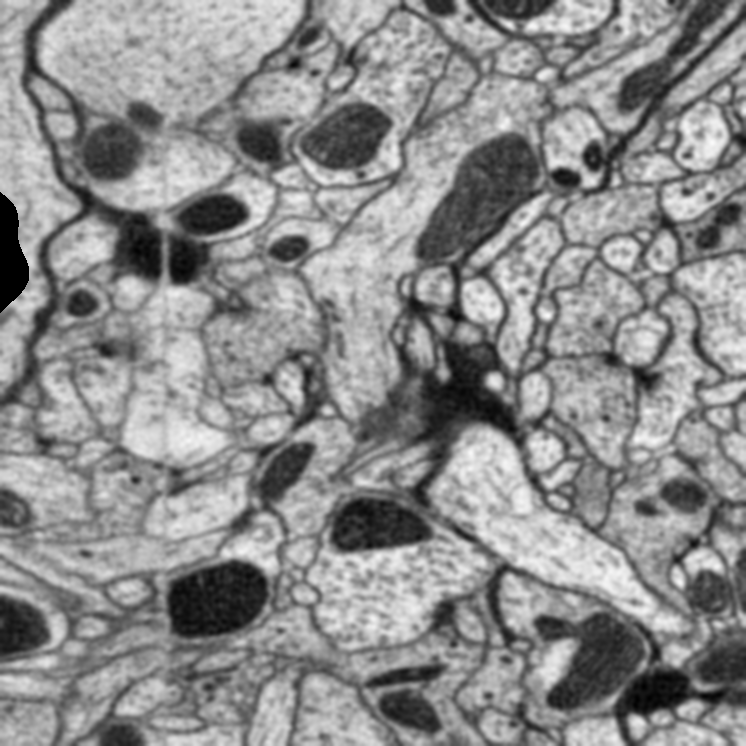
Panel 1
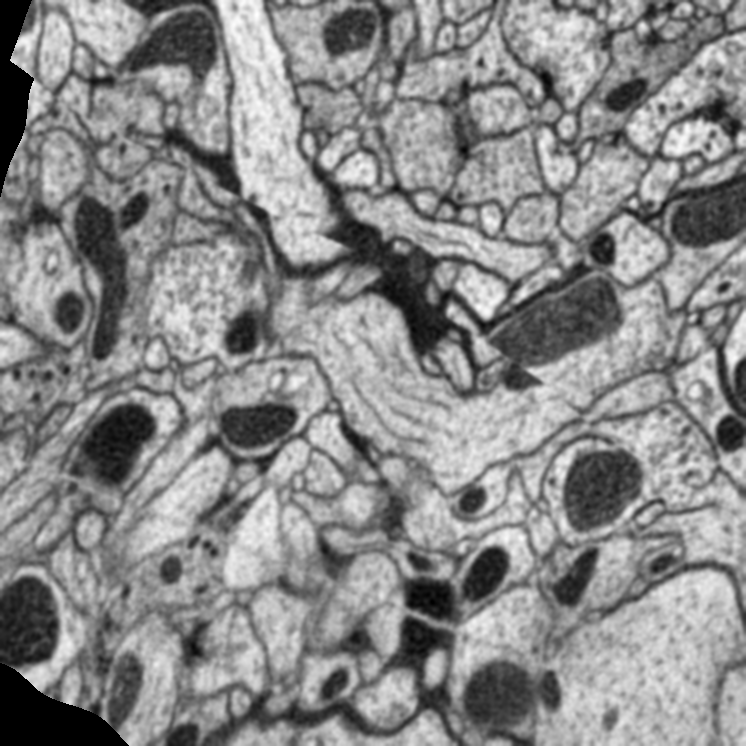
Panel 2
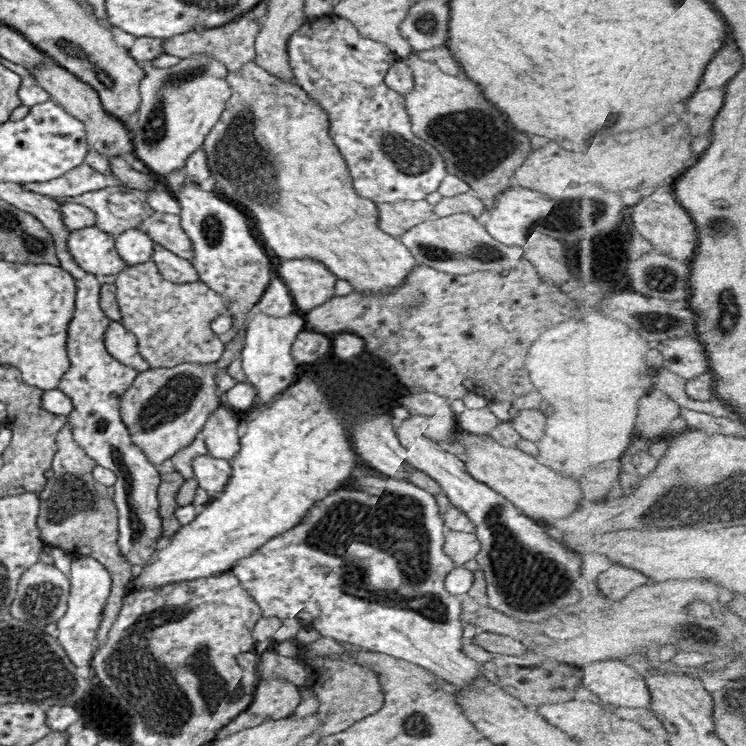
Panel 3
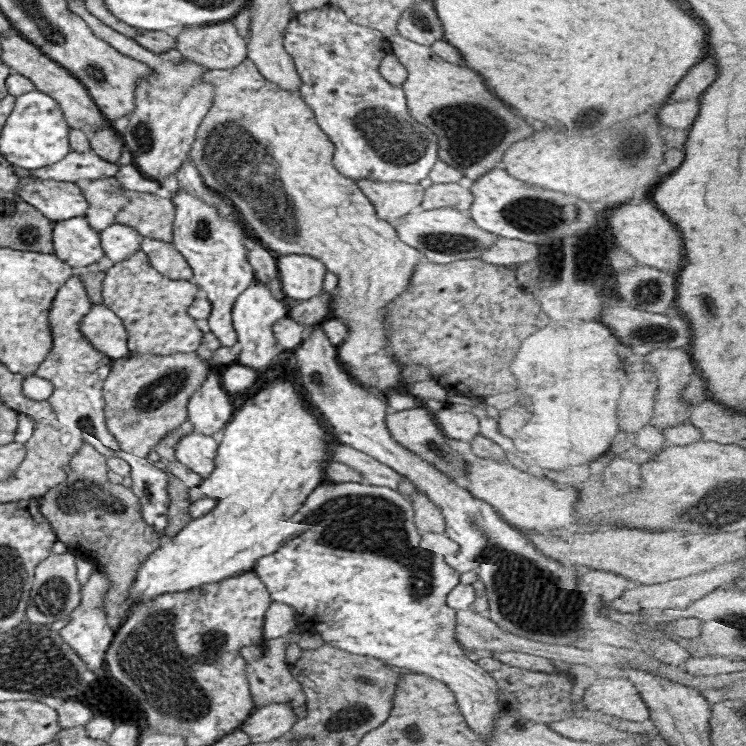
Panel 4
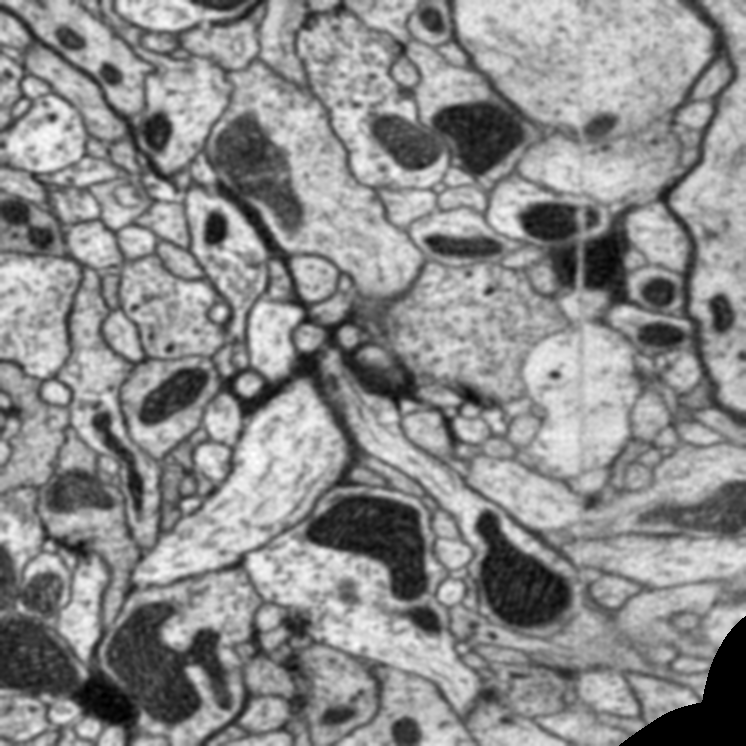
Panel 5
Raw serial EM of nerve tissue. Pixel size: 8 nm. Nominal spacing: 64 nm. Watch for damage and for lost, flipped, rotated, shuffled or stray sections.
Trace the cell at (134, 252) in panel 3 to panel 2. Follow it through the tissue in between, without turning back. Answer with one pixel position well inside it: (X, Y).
(558, 171)

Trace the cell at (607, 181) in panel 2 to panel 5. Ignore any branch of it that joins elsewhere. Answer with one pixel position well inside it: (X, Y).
(168, 220)

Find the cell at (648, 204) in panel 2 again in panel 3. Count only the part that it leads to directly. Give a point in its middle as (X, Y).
(83, 179)

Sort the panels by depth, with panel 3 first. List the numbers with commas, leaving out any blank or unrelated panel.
3, 5, 4, 1, 2

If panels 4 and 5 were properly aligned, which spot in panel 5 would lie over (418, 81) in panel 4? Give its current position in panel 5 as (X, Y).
(430, 85)

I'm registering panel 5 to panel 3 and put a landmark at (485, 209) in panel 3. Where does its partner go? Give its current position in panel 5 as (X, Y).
(491, 200)

